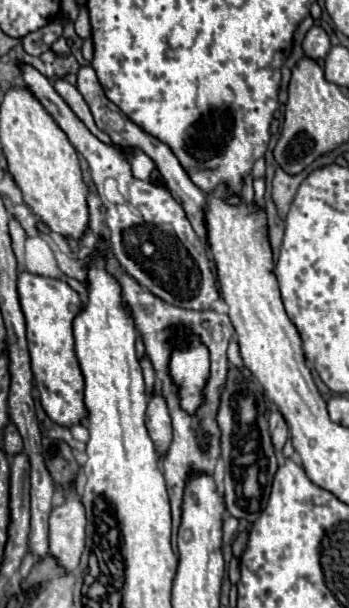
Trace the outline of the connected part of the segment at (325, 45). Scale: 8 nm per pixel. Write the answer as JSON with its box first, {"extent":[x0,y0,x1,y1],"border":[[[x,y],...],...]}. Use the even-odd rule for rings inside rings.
{"extent":[302,26,330,60],"border":[[[312,26],[302,42],[302,48],[304,48],[304,54],[312,60],[320,60],[328,54],[330,50],[330,40],[328,40],[328,34],[322,26]]]}

